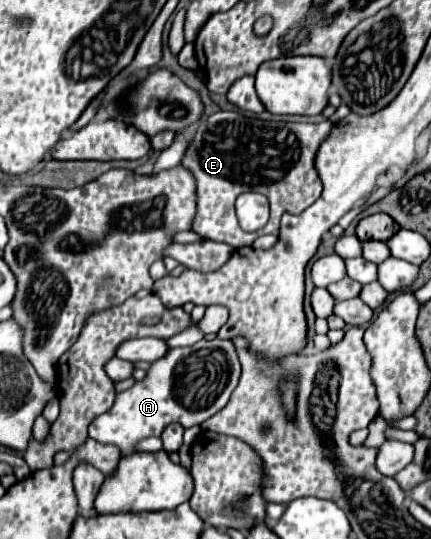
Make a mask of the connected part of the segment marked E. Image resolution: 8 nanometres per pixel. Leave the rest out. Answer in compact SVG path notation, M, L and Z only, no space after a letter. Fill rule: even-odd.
M217 111L201 119L181 159L181 165L185 165L197 181L197 213L191 231L201 239L227 243L235 249L251 245L261 235L277 233L283 213L299 215L319 199L323 187L305 185L305 181L319 179L313 159L331 127L333 123L327 119L321 123L257 121L243 117L239 111ZM247 191L257 191L269 197L271 203L271 217L259 233L247 233L237 225L235 199Z

